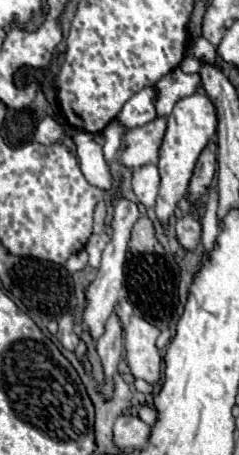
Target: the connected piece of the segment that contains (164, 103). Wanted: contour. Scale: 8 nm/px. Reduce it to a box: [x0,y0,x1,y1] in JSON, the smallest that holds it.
[155,70,201,116]

